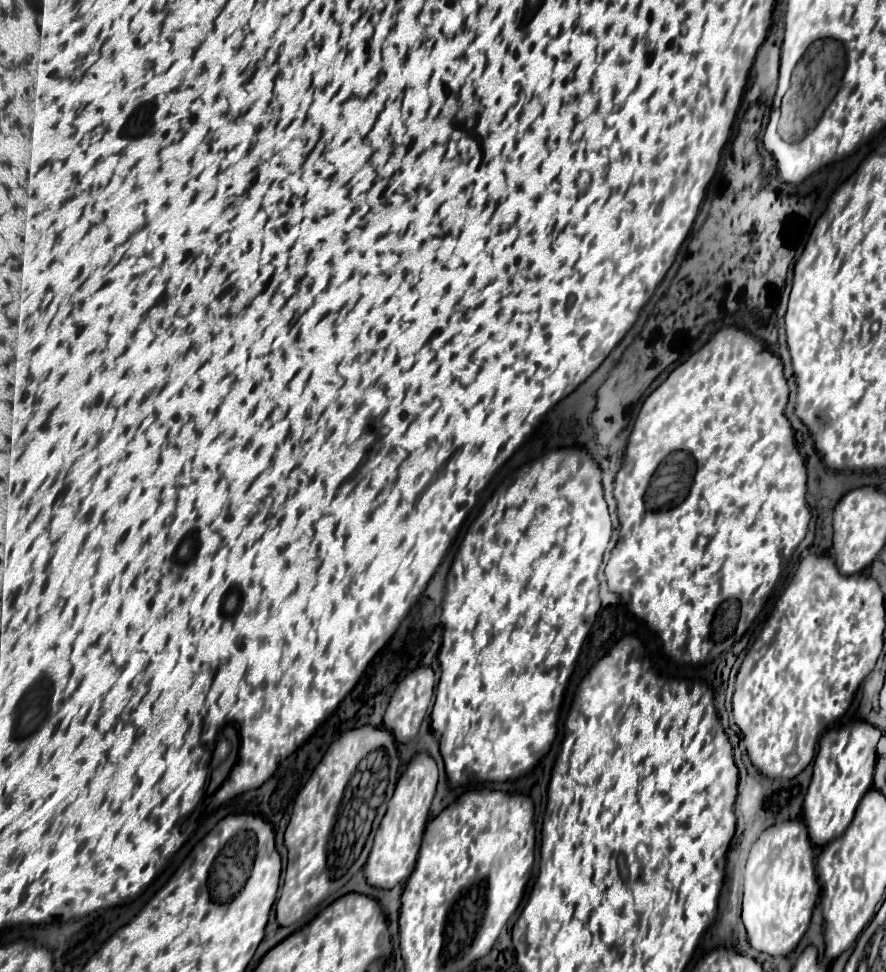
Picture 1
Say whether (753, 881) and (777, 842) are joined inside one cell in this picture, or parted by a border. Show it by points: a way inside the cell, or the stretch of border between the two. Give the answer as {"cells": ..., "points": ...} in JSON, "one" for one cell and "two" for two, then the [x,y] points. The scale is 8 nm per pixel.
{"cells":"one","points":[[768,861]]}

